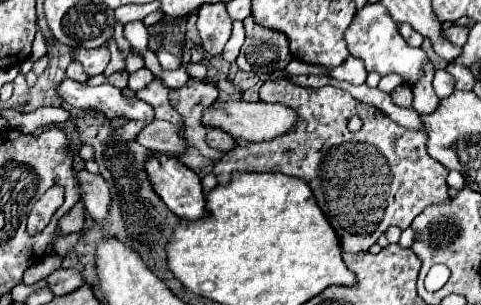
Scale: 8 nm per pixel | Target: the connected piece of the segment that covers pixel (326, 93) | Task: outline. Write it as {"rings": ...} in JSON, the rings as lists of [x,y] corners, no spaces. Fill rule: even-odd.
{"rings":[[[290,78],[266,80],[260,88],[260,100],[294,108],[300,118],[298,126],[280,138],[230,150],[222,160],[214,164],[218,184],[228,184],[234,172],[282,172],[306,180],[314,190],[318,206],[330,218],[330,224],[340,236],[344,252],[368,250],[386,232],[388,226],[398,226],[404,230],[428,204],[446,202],[448,170],[426,152],[426,132],[406,130],[392,122],[376,106],[362,104],[354,100],[346,90],[338,90],[334,86],[304,88],[290,82]],[[352,116],[362,120],[362,128],[358,132],[348,130],[348,120]]]}

